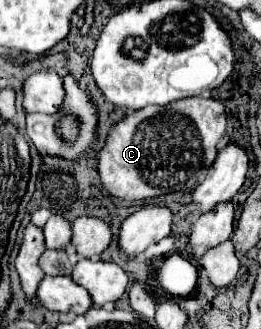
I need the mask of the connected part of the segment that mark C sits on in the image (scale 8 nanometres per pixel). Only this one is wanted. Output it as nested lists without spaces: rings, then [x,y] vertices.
[[[187,97],[165,107],[131,111],[115,123],[97,155],[101,185],[111,197],[123,201],[145,201],[191,189],[215,161],[225,127],[225,109],[221,101],[211,97]]]

